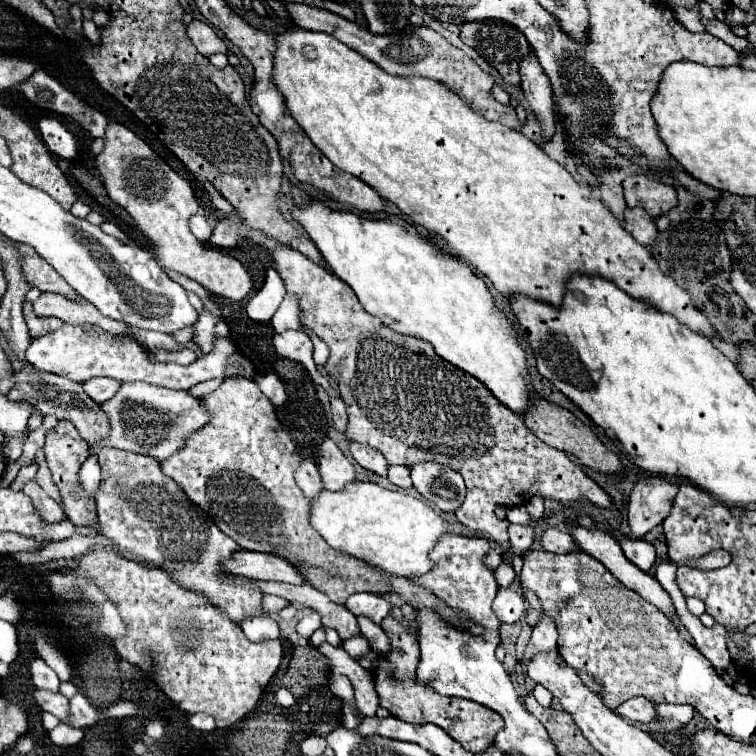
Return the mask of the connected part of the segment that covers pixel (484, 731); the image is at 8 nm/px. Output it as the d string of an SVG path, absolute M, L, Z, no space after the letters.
M393 615L385 617L381 623L387 637L391 639L391 649L383 657L379 657L377 667L373 669L375 689L381 701L381 707L385 707L393 717L407 721L407 723L433 723L445 729L457 743L461 743L463 749L481 753L489 745L493 745L493 739L497 731L503 727L501 715L493 713L491 709L485 709L485 705L477 705L475 701L467 699L455 699L455 697L441 697L429 685L417 681L417 665L419 665L419 645L417 645L417 623L415 621L397 621Z

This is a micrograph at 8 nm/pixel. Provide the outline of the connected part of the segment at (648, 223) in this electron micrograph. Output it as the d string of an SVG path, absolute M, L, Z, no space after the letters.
M625 209L625 227L631 231L633 239L645 247L653 247L653 241L657 241L657 225L655 221L645 213L645 209Z

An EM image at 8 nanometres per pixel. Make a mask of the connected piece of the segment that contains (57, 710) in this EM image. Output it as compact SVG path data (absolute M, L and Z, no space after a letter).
M37 689L35 691L35 699L39 703L39 707L47 713L53 713L55 717L59 717L61 721L69 721L69 699L61 693L51 693L51 691L43 691Z

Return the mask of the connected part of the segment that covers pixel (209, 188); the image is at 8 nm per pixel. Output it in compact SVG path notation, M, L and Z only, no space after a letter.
M205 181L205 183L203 183L203 187L205 187L205 191L209 193L209 199L213 201L213 205L215 205L217 209L221 209L221 211L223 211L223 213L227 213L227 215L235 213L235 209L231 207L231 203L229 203L229 201L227 201L227 199L225 199L225 197L223 197L223 195L221 195L221 193L219 193L219 191L209 183L209 181Z

